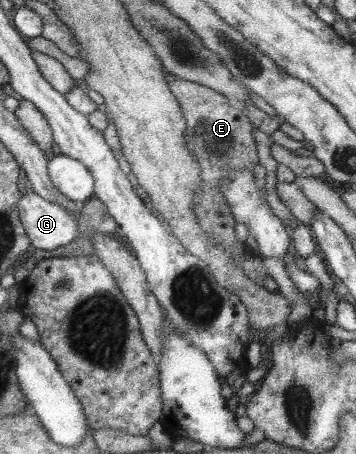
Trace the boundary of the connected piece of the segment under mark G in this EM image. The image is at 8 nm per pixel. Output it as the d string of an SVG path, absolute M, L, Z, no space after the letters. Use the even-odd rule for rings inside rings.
M32 189L19 196L18 218L30 245L53 250L78 237L75 216L59 204L40 198Z

